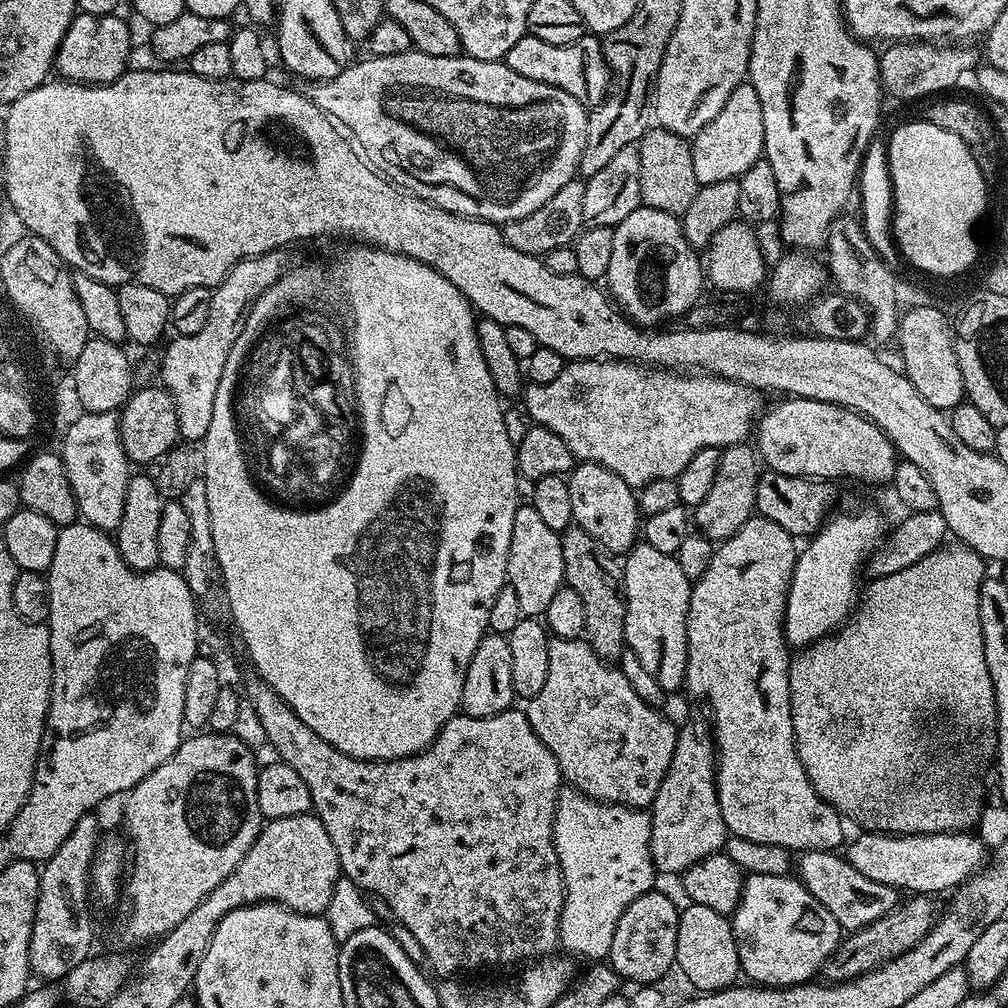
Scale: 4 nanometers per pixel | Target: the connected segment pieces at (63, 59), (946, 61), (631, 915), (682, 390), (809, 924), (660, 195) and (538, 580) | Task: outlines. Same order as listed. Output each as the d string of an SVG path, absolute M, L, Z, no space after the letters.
M85 12L76 15L56 51L55 71L63 79L78 84L113 84L119 76L129 71L128 59L134 38L127 22L118 17L116 14L95 16Z
M892 42L883 53L879 53L880 83L885 93L893 92L904 100L916 100L919 96L932 96L944 94L947 88L952 88L960 80L963 72L971 73L977 67L976 52L972 46L933 46L928 42Z
M655 890L642 894L626 906L626 914L618 918L618 926L614 926L614 942L610 942L610 950L606 957L607 963L625 981L637 980L640 986L652 986L660 980L668 971L673 971L676 963L676 943L678 942L678 922L680 921L681 909L674 902L670 902L665 895Z
M611 358L574 360L565 363L564 369L558 374L558 378L555 378L552 382L546 382L545 385L529 383L522 392L522 401L524 400L525 406L528 407L528 416L532 419L529 421L533 425L545 428L546 430L554 430L554 434L558 434L558 438L562 438L562 442L566 442L566 446L570 446L573 457L577 461L585 464L601 464L602 466L606 466L606 470L618 474L618 478L622 478L622 482L633 486L643 486L654 482L658 478L675 480L676 477L682 474L682 470L686 470L686 462L690 462L690 458L694 458L694 454L698 454L698 450L706 450L707 448L723 450L732 444L745 443L753 435L754 425L758 419L758 413L762 408L760 399L762 399L762 396L757 389L748 388L744 384L727 380L721 376L685 374L680 370L653 368L651 366L637 364L631 360L614 360Z
M788 874L745 875L740 901L730 919L740 971L756 986L790 988L794 984L809 983L842 939L842 929L834 914L830 914L799 879Z
M659 126L649 127L644 137L638 141L640 153L640 199L643 207L662 210L666 214L680 218L686 210L690 210L690 202L694 202L694 194L698 187L694 178L694 158L691 143L685 137L674 134Z
M524 502L514 514L514 530L510 530L510 554L508 555L507 587L518 594L518 606L522 606L522 617L540 618L550 606L554 594L565 587L562 566L561 533L550 530L538 510L531 502Z

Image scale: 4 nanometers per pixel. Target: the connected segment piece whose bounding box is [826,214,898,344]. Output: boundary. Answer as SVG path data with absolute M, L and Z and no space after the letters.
M841 214L830 226L826 253L826 272L836 283L835 291L858 301L868 312L868 336L884 344L896 335L898 327L898 307L895 300L895 288L898 276L895 271L886 268L884 262L867 240L864 226L855 215Z

